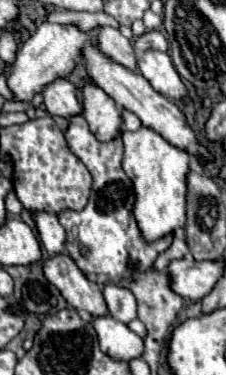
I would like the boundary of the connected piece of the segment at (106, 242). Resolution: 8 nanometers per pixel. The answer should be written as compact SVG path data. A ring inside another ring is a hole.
M74 114L70 118L70 126L64 132L66 144L70 152L84 162L90 170L94 184L92 184L92 200L82 212L76 210L62 210L58 214L60 224L66 230L66 252L76 262L76 266L86 276L104 276L104 278L90 278L90 280L120 280L130 278L136 272L148 270L156 256L166 252L172 244L172 234L158 238L156 242L148 242L136 224L132 214L132 206L136 202L136 194L132 190L132 180L122 170L122 138L116 136L110 142L100 142L88 128L88 122L82 114Z

